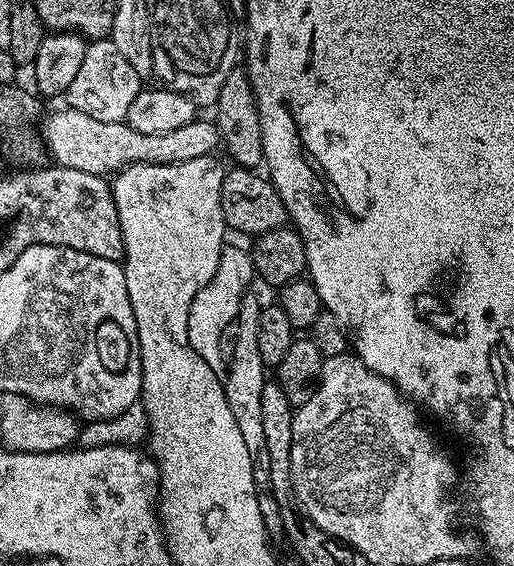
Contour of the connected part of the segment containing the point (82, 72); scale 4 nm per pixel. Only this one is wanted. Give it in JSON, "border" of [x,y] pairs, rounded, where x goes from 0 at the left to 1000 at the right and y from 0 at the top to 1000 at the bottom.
{"border":[[[208,65],[187,69],[167,78],[163,108],[140,150],[128,159],[126,173],[134,187],[144,189],[156,200],[171,200],[171,207],[187,207],[187,214],[239,216],[257,186],[265,164],[278,159],[280,140],[249,115],[249,106],[233,95],[233,87]]]}

